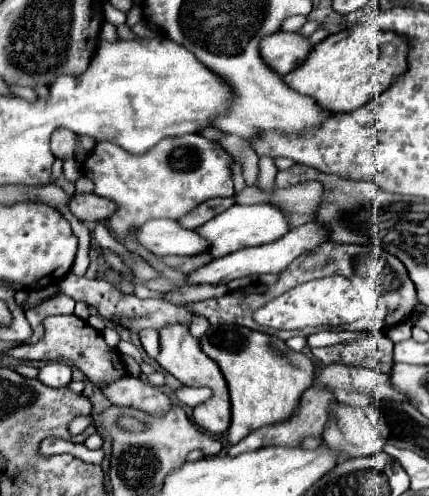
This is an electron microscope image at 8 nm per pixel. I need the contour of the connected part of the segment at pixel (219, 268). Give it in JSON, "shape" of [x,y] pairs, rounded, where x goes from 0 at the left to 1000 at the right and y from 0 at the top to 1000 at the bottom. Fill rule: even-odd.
{"shape":[[[723,448],[723,452],[709,452],[709,456],[695,456],[695,460],[676,464],[667,476],[657,476],[643,488],[611,492],[611,496],[597,496],[597,500],[569,500],[569,504],[555,504],[545,512],[527,512],[517,520],[499,520],[494,528],[476,532],[471,540],[462,540],[452,548],[438,548],[434,552],[434,573],[443,573],[443,577],[462,577],[462,573],[531,573],[536,565],[564,560],[564,556],[648,552],[690,516],[699,516],[709,508],[723,508],[727,500],[737,500],[755,484],[760,484],[760,464],[741,448]]]}

